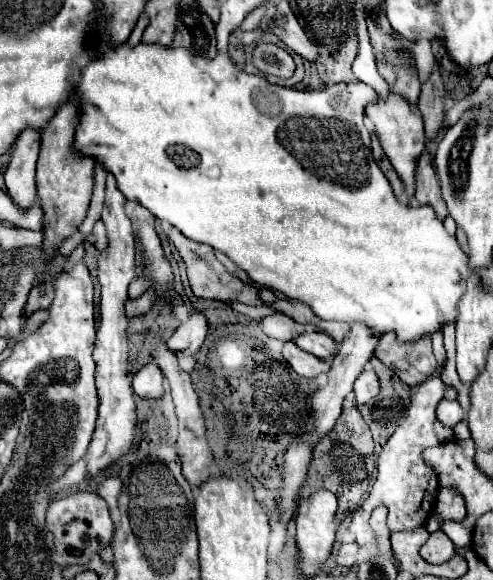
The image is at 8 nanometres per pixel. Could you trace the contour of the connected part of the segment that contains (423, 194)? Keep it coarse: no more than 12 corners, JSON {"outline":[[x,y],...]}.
{"outline":[[422,151],[416,163],[418,205],[434,207],[440,221],[448,215],[440,197],[432,157]]}

